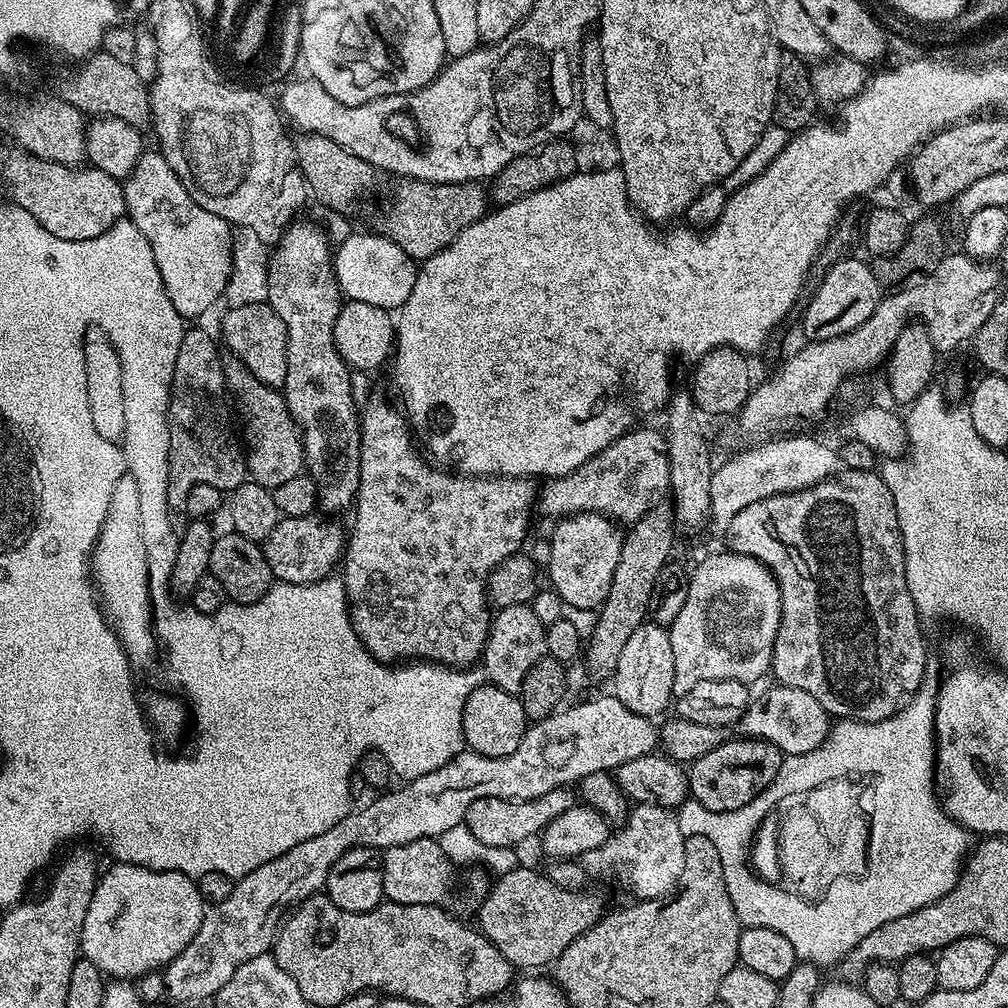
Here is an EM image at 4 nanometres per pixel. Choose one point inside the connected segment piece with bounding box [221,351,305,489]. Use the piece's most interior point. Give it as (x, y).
(274, 449)

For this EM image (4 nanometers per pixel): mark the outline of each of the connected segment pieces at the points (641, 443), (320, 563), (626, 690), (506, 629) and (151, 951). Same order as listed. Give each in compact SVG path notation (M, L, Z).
M637 427L618 437L614 443L606 446L606 450L587 460L577 472L545 479L538 488L539 511L541 508L546 515L555 518L598 512L624 526L641 520L670 492L670 462L665 433L661 429L659 432L656 428L644 427Z
M285 516L262 544L273 577L282 584L313 584L337 571L346 552L346 532L336 524L319 524L316 518Z
M645 622L630 634L622 654L618 657L616 674L610 681L611 691L622 702L622 706L634 710L634 714L642 714L656 718L659 712L669 711L674 697L674 650L670 650L668 628L663 624Z
M531 604L506 606L491 617L482 657L487 683L513 694L519 693L526 674L530 674L530 666L546 655L546 625L538 620Z
M119 862L113 863L112 868L103 871L99 877L93 896L84 917L84 924L81 932L80 950L81 955L94 966L98 966L100 972L104 973L105 977L119 981L133 981L136 978L154 970L167 967L174 958L178 956L186 948L190 946L195 934L198 932L199 926L202 924L202 918L206 911L206 901L201 897L199 883L188 875L182 874L180 871L154 871L148 867L134 866L133 864L122 864Z

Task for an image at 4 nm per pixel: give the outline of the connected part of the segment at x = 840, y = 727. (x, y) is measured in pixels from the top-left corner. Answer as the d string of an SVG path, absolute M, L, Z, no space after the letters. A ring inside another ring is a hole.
M922 683L894 716L873 724L865 720L837 719L829 727L822 746L806 754L785 756L774 782L770 782L758 798L746 802L746 806L738 806L738 810L706 810L706 806L691 798L680 805L676 816L682 834L710 838L710 842L714 842L718 858L722 858L722 878L726 878L734 914L738 914L743 927L766 926L778 930L778 934L783 934L790 946L794 946L797 961L836 966L866 938L866 934L874 934L878 926L902 918L902 914L910 914L930 902L938 902L938 898L954 890L970 852L970 833L944 811L934 791L934 773L938 768L937 691L935 683ZM840 772L876 772L876 793L870 796L870 803L876 807L876 828L872 828L868 843L872 876L857 884L849 882L832 888L825 904L804 910L810 912L810 916L778 916L778 906L770 906L770 914L760 912L758 882L750 880L742 866L742 860L750 859L746 846L752 846L756 838L761 826L758 818L767 821L772 808L780 808L780 796L784 796L784 792L797 792L828 776L840 776Z

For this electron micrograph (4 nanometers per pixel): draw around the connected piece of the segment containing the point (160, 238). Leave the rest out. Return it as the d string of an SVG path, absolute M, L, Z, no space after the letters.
M159 150L144 151L123 185L127 219L131 220L134 226L138 226L138 230L152 243L154 262L158 266L158 274L174 310L182 317L196 318L202 314L202 310L213 305L214 300L227 288L232 272L233 225L218 218L218 214L210 214L210 210L202 210L202 206L198 206L198 202L190 198L186 186L182 186L178 175L174 174L174 170Z

